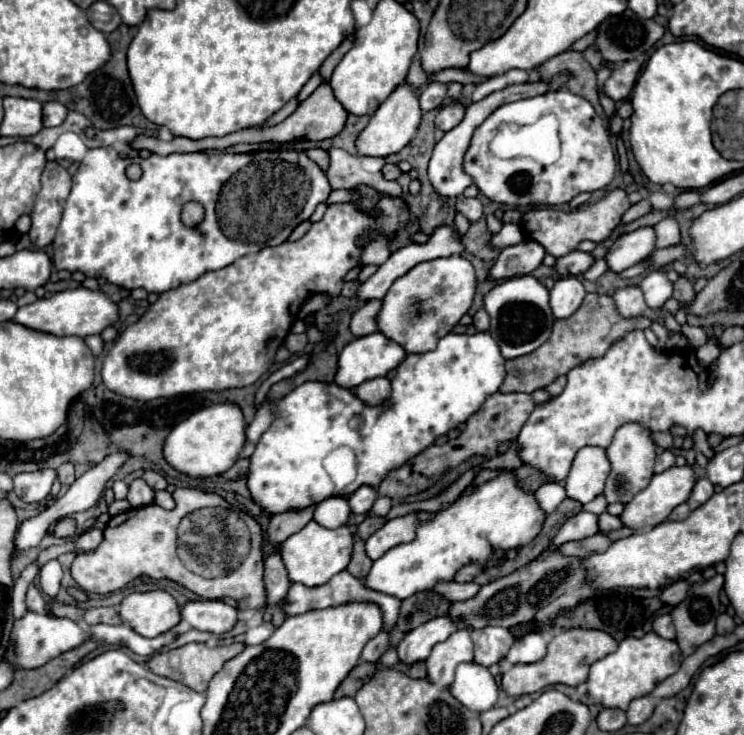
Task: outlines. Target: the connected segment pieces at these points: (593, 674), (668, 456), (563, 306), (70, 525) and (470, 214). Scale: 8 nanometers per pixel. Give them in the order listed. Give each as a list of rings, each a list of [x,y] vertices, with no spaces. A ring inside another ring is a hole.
[[[654,632],[644,634],[642,638],[624,638],[616,652],[604,656],[602,660],[590,666],[588,676],[588,696],[602,706],[614,706],[626,710],[626,706],[640,696],[646,696],[654,686],[666,680],[682,664],[682,652],[674,640],[660,638]]]
[[[664,450],[664,452],[656,458],[656,464],[654,464],[654,474],[660,474],[660,472],[664,472],[664,470],[672,468],[672,466],[674,466],[674,460],[676,460],[676,456],[674,456],[670,450]]]
[[[574,276],[558,278],[554,288],[550,290],[550,306],[554,316],[568,318],[570,314],[574,314],[574,310],[578,310],[584,296],[586,296],[586,290],[578,278]]]
[[[74,518],[58,520],[54,536],[58,536],[58,538],[74,538],[76,536],[76,520]]]
[[[458,198],[456,210],[460,214],[464,214],[470,222],[478,222],[484,216],[482,214],[482,202],[478,198]]]

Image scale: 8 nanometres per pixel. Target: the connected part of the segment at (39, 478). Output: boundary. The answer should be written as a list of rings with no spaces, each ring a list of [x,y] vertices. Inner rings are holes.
[[[46,468],[38,472],[26,472],[26,474],[16,474],[14,476],[14,494],[32,504],[32,502],[42,502],[50,496],[52,482],[56,478],[56,472]]]

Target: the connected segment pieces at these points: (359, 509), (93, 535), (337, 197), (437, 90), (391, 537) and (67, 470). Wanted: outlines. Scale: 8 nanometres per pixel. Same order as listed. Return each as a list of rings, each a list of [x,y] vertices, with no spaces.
[[[360,486],[350,496],[348,504],[350,504],[350,508],[352,508],[354,514],[366,514],[366,512],[370,512],[370,508],[372,508],[372,504],[374,504],[376,498],[378,498],[376,488],[372,488],[372,486]]]
[[[92,529],[83,532],[75,542],[80,551],[91,551],[96,549],[103,540],[103,530]]]
[[[332,190],[332,194],[328,196],[326,204],[336,204],[336,202],[352,202],[352,200],[358,200],[360,196],[356,192],[348,192],[348,190]]]
[[[430,82],[428,86],[422,88],[422,94],[420,94],[420,106],[424,112],[428,110],[434,110],[442,104],[442,100],[446,98],[446,84],[442,82]]]
[[[408,514],[402,518],[388,520],[380,530],[376,530],[368,540],[366,540],[366,552],[372,560],[378,560],[386,550],[398,546],[400,542],[410,542],[414,540],[414,530],[418,526],[416,514]]]
[[[64,462],[58,468],[58,478],[62,484],[72,484],[74,482],[74,464],[72,462]]]

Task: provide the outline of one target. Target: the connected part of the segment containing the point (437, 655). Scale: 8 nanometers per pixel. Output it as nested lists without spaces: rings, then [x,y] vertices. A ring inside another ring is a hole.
[[[456,630],[448,640],[432,648],[432,654],[426,660],[430,682],[442,688],[450,688],[454,682],[454,670],[460,662],[472,662],[470,630]]]

